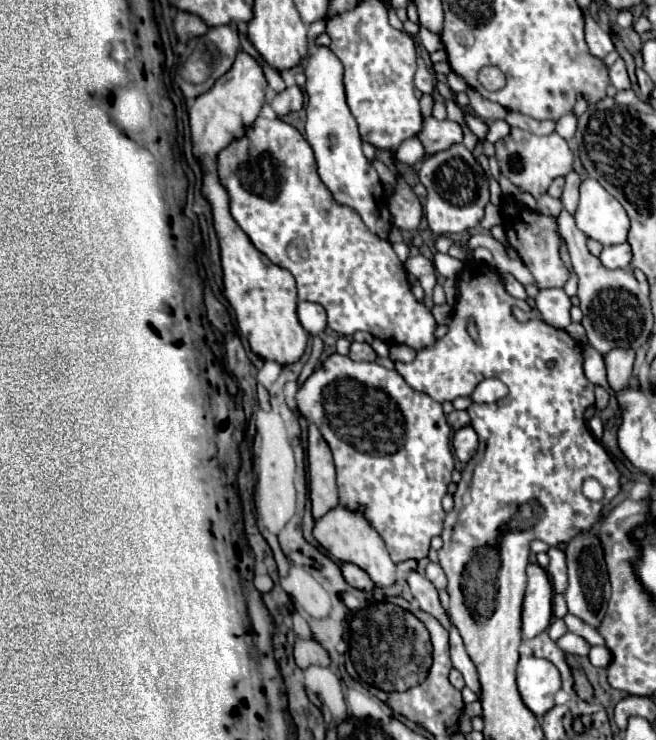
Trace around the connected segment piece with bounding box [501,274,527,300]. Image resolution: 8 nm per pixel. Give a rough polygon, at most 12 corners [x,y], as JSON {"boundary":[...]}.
{"boundary":[[503,274],[503,284],[513,298],[527,298],[523,284],[511,274]]}

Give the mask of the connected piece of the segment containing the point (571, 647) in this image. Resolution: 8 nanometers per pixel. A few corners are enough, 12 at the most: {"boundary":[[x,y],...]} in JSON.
{"boundary":[[573,632],[557,640],[563,652],[587,656],[587,642]]}

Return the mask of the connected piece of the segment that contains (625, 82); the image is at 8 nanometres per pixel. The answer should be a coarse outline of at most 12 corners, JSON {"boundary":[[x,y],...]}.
{"boundary":[[625,62],[611,66],[611,84],[617,90],[631,88]]}

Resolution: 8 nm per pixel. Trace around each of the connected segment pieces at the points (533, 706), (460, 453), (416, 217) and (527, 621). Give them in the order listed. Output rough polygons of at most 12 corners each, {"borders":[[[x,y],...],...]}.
{"borders":[[[523,656],[517,687],[535,716],[553,708],[559,670],[543,658]],[[471,426],[453,434],[453,450],[461,462],[475,456],[479,440]],[[397,176],[389,198],[391,220],[401,230],[417,230],[421,200]],[[529,564],[521,630],[535,638],[551,624],[547,572]]]}

